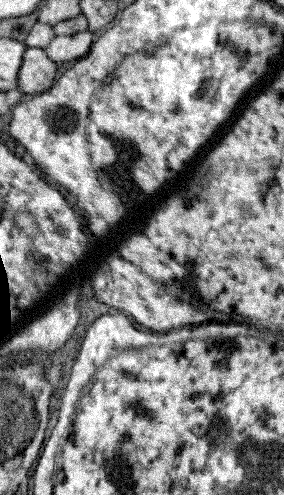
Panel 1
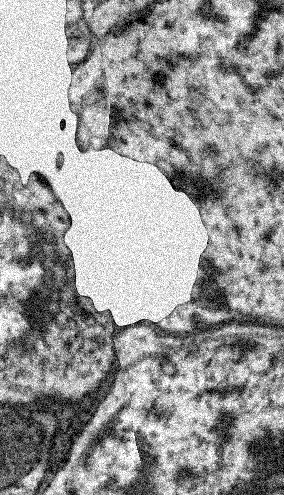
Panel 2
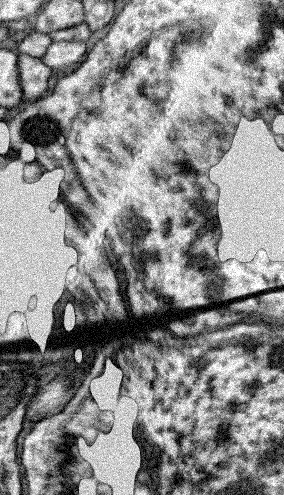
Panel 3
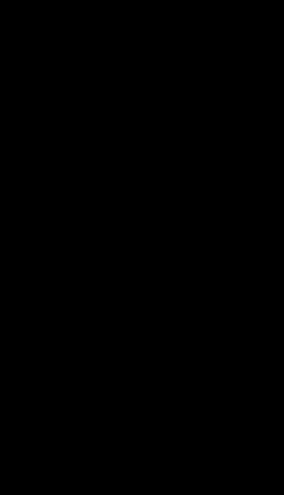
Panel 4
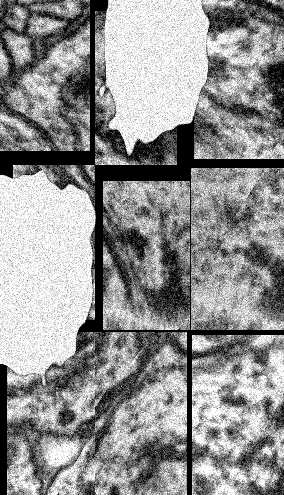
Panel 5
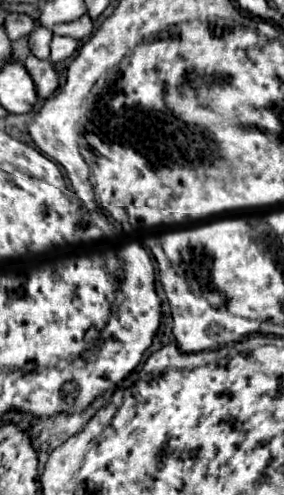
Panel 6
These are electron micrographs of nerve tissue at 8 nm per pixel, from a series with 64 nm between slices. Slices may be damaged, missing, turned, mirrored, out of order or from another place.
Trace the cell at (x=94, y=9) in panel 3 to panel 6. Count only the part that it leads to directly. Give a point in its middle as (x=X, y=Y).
(x=97, y=0)

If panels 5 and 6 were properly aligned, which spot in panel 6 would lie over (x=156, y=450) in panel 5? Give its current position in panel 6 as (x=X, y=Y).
(x=161, y=452)

